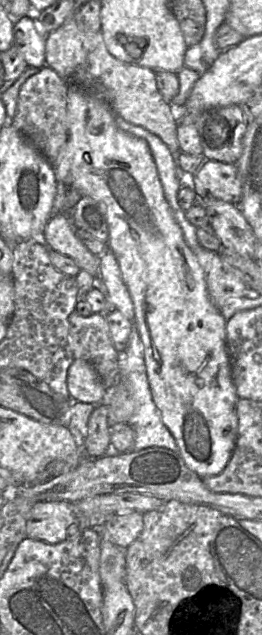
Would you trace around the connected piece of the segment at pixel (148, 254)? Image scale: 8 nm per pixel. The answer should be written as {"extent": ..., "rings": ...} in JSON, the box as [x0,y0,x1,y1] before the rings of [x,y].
{"extent":[51,82,238,478],"rings":[[[73,82],[67,83],[66,121],[67,139],[60,148],[57,158],[53,164],[51,164],[56,181],[58,184],[63,184],[68,188],[77,189],[82,197],[89,196],[104,206],[109,230],[109,250],[113,253],[119,264],[124,284],[126,285],[133,302],[134,321],[144,348],[147,379],[153,401],[159,410],[162,422],[175,439],[178,446],[178,453],[182,457],[185,465],[201,478],[218,475],[225,469],[231,458],[237,439],[238,429],[238,418],[236,415],[238,396],[231,377],[230,358],[226,345],[226,320],[212,302],[206,286],[204,271],[196,256],[186,244],[182,230],[176,222],[171,208],[165,199],[156,165],[147,142],[144,139],[132,136],[120,129],[116,123],[115,113],[107,106],[107,104],[93,93]]]}

